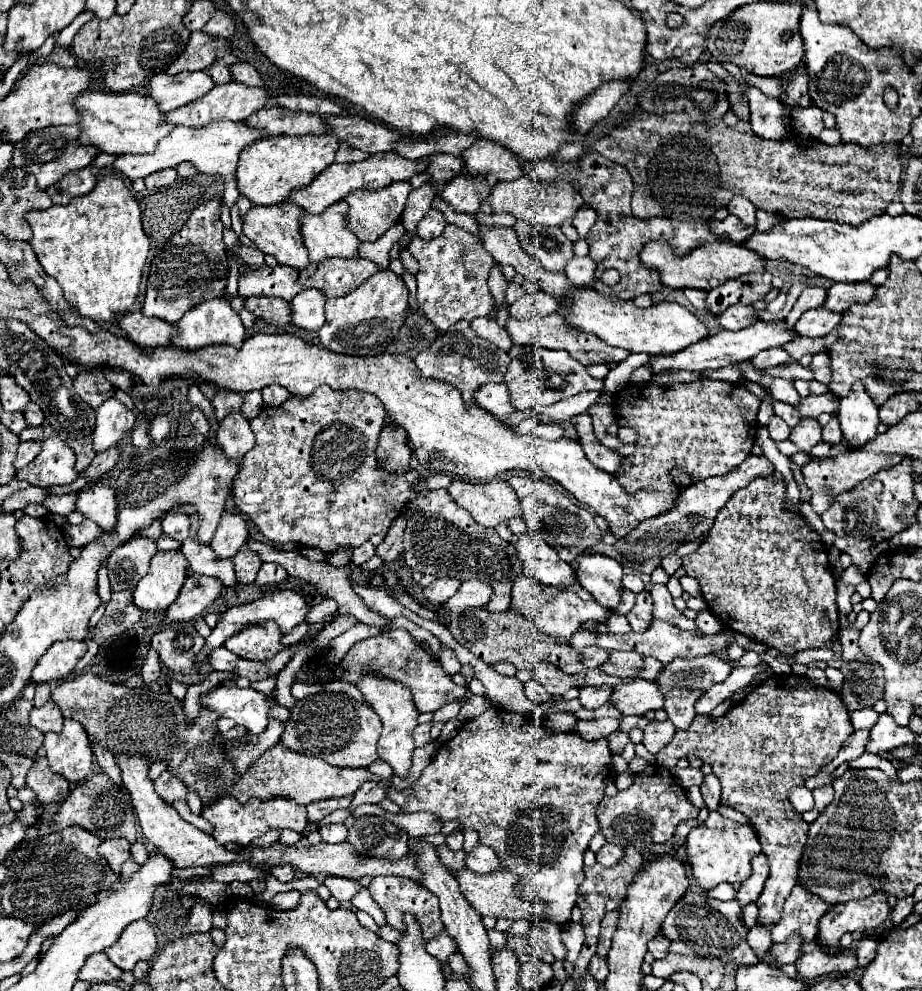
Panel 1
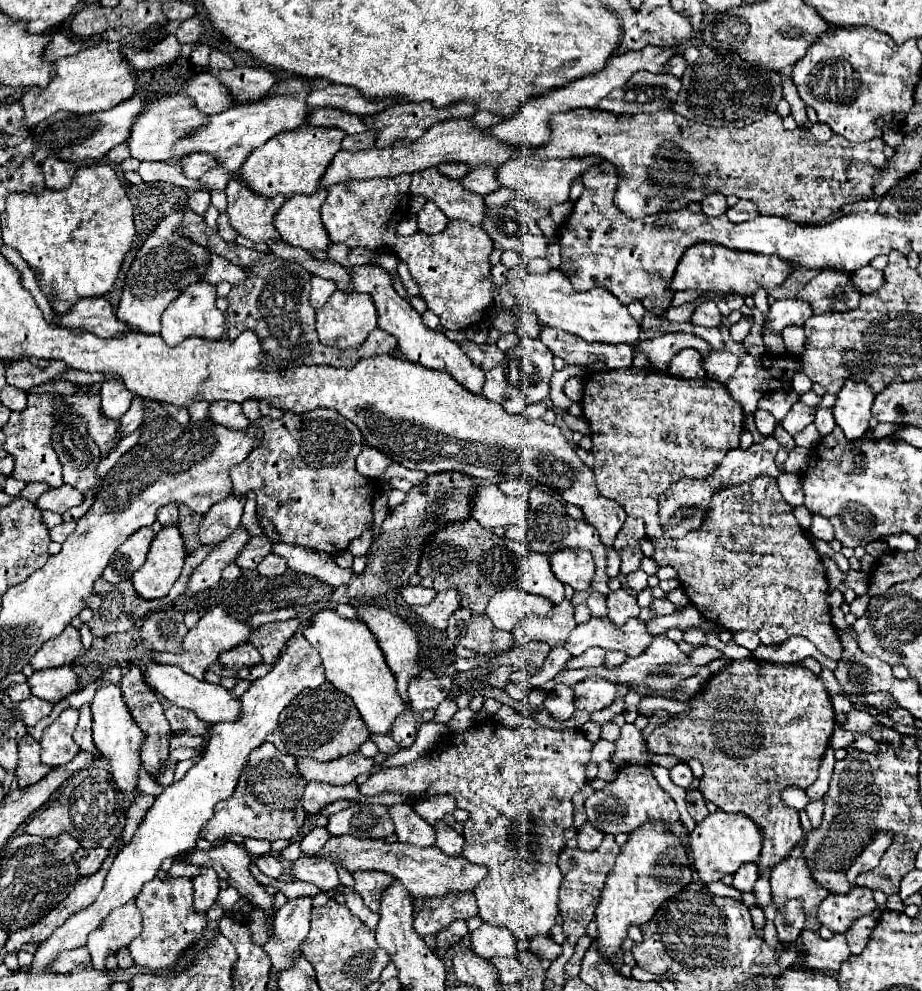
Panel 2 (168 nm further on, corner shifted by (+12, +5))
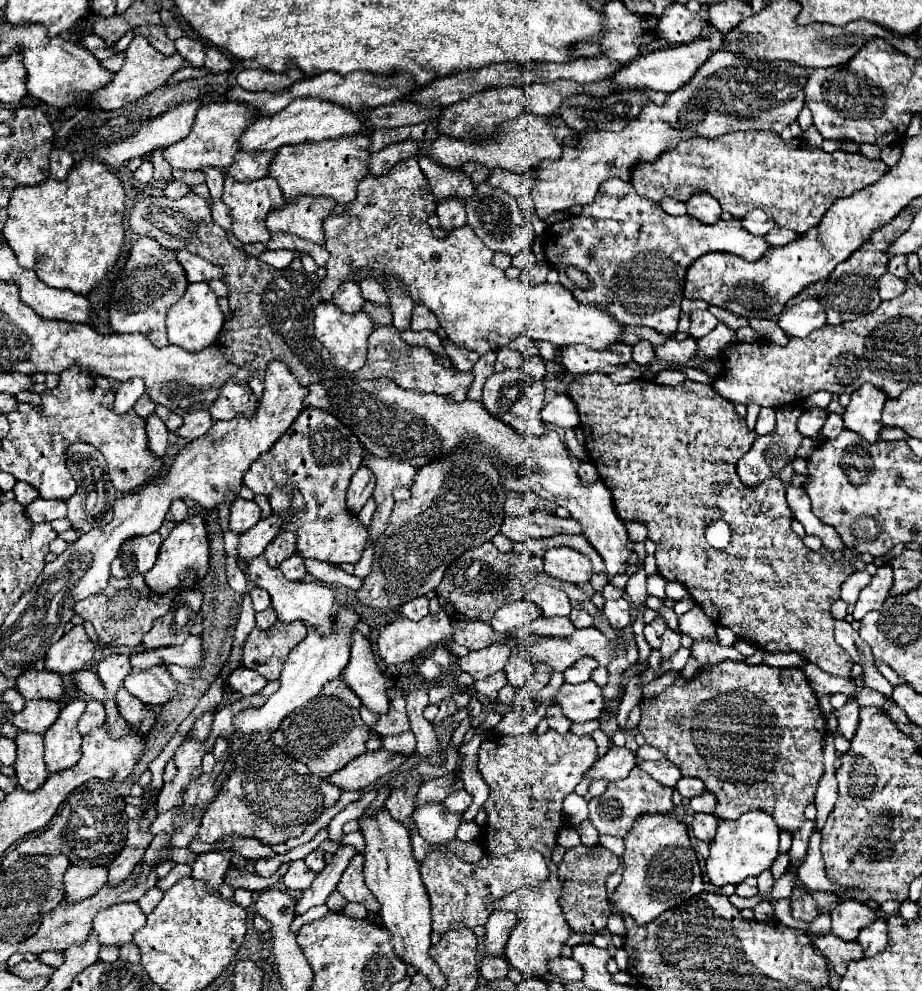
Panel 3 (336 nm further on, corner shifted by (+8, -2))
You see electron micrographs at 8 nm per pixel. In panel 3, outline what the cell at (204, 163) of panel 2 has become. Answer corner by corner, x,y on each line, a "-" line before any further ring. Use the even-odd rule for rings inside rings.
239,151
231,163
231,167
221,169
223,175
231,175
239,181
251,181
261,179
267,173
267,161
271,161
273,153
247,153

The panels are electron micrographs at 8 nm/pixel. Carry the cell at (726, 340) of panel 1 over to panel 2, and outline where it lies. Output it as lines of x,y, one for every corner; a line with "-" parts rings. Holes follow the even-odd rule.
787,298
787,300
777,300
771,306
769,312
769,322
767,328
781,332
785,326
803,326
803,322
811,316
811,306
803,300

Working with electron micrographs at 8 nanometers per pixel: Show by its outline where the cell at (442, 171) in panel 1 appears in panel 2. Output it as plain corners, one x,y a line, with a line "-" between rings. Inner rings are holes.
449,162
449,164
441,164
441,166
439,166
439,172
445,174
445,176
449,176
449,178
457,178
457,180
461,180
461,178
465,178
465,176
471,172
471,168
469,168
467,164

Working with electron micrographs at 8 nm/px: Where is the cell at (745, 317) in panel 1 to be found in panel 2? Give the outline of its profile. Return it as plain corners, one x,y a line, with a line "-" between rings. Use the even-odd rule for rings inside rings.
705,300
705,302
701,302
701,304
695,306
693,316
691,316
691,322
697,324
697,326
715,328
715,326
719,326
719,322
721,322
721,312
719,312
719,308
715,306
715,302

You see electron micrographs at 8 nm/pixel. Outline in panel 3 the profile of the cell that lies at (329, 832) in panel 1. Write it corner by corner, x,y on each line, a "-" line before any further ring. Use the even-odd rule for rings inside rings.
315,849
315,851
311,851
307,857
305,857
305,863
307,863
307,867
311,869
311,871
323,871
323,867
325,867
325,851
321,851
321,849

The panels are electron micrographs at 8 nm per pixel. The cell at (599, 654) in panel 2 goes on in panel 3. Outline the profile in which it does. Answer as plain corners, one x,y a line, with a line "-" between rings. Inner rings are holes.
583,657
579,659
575,665
571,665
571,669
567,669
563,675
565,675
565,681
567,683
583,683
587,679
591,679
591,673
597,669
597,661
591,659
591,657

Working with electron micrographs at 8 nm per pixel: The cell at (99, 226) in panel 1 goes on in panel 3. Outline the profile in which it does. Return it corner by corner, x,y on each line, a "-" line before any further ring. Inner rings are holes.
79,161
65,181
47,179
35,187
17,187
11,193
7,209
9,217
1,229
5,241
25,269
35,269
39,279
57,289
69,289
79,295
89,295
113,269
125,245
125,191
123,183
101,161

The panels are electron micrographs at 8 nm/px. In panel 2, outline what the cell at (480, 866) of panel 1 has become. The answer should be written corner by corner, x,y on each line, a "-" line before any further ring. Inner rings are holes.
437,820
435,824
431,824
431,828
435,830
435,846
449,854
449,856
461,856
463,850
463,836
457,834
449,824
445,824
443,820

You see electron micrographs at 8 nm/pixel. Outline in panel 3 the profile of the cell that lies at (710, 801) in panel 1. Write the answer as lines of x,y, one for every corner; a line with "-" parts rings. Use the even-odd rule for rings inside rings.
695,813
691,827
693,827
693,833
697,839
711,841
717,831
717,817
711,813

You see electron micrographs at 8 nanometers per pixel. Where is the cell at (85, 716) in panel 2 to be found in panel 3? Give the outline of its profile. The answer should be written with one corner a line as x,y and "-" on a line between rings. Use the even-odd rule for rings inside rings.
89,701
87,702
85,713
79,719
79,733
81,735
89,735
93,729
103,725
103,721
105,721
105,709
103,709
101,701

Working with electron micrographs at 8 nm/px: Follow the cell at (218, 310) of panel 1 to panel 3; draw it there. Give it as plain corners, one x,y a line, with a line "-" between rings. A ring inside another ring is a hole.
191,283
187,287
187,293
167,311
167,337
169,343
183,347
191,353
203,351
209,345
217,343
217,337
223,329
223,313
217,303
215,291
209,287
209,283

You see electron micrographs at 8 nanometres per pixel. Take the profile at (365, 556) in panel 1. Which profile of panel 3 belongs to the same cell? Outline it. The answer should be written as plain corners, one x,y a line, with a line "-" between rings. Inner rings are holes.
365,453
363,463
367,463
369,469
373,471
373,475
377,477
377,487
373,493
377,511
369,525
369,543
375,543
383,535
389,515
391,515
391,509
395,505
395,499
391,495
393,489
397,489
397,487
411,489
417,471
409,463
403,463
397,459
379,459
369,453

